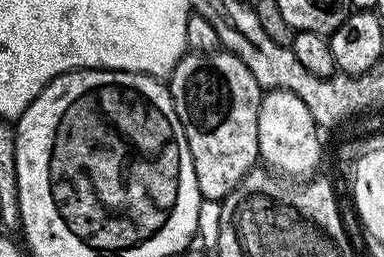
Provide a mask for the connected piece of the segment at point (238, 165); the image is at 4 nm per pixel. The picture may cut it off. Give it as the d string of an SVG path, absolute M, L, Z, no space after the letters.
M219 48L212 53L185 53L173 68L166 85L174 104L174 112L178 112L178 120L182 120L182 132L186 132L186 144L190 148L200 197L207 201L209 198L213 204L219 203L252 171L260 157L258 108L262 91L258 80L250 76L250 68L246 68L238 56Z

